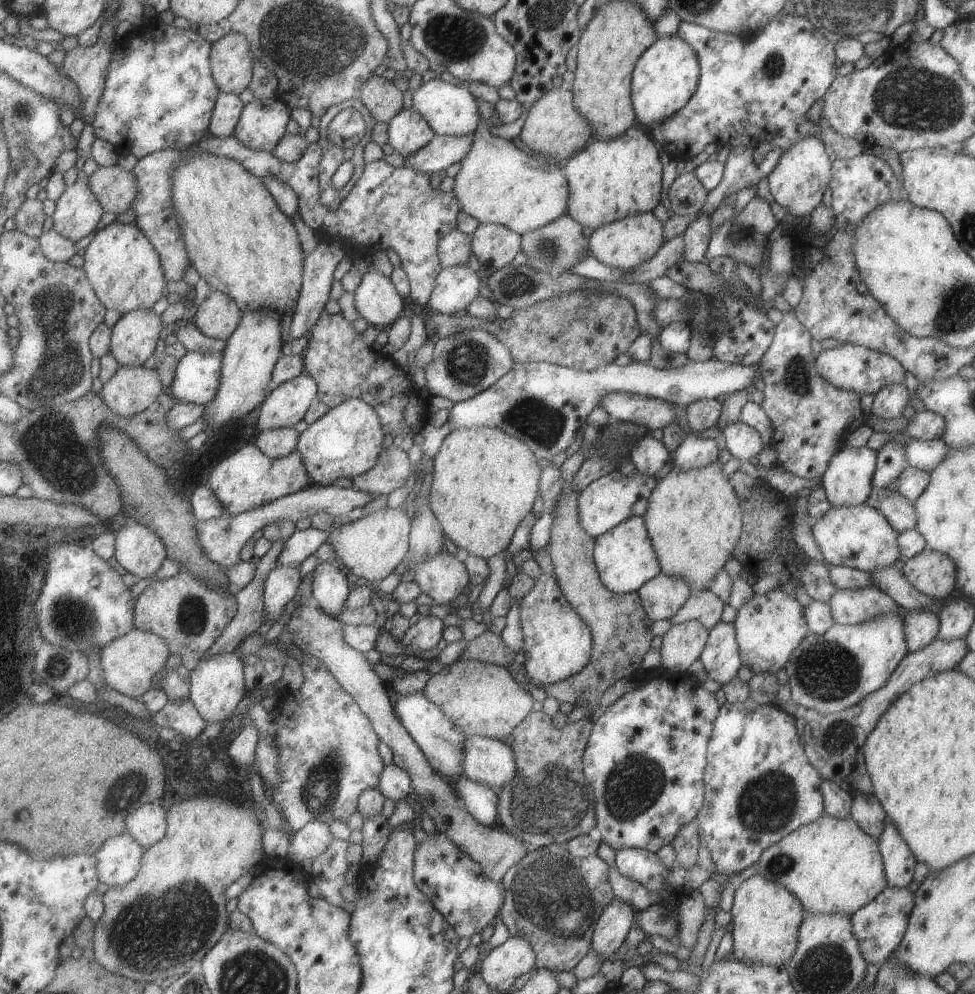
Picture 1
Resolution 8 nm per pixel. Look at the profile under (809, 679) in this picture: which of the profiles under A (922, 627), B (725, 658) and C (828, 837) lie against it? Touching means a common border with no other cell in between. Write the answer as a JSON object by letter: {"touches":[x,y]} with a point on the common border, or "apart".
{"A":{"touches":[903,636]},"B":"apart","C":"apart"}

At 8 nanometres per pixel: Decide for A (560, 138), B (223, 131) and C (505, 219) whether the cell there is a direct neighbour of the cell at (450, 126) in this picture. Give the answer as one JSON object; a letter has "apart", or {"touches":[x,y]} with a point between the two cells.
{"A":"apart","B":"apart","C":{"touches":[476,126]}}

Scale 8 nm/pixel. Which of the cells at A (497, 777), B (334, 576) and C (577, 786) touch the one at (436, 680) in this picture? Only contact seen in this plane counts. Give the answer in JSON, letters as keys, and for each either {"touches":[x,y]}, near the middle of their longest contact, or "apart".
{"A":{"touches":[482,736]},"B":"apart","C":{"touches":[519,721]}}

